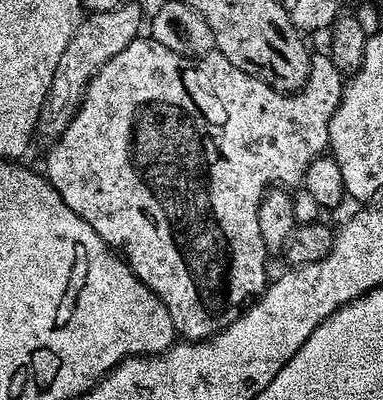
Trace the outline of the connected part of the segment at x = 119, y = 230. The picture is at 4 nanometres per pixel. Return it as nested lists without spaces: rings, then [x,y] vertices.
[[[153,39],[142,40],[128,43],[120,55],[112,55],[112,59],[108,59],[108,63],[96,71],[71,122],[51,144],[54,146],[46,157],[44,173],[60,199],[64,199],[64,203],[68,203],[68,207],[72,207],[72,211],[76,211],[76,215],[80,215],[80,219],[84,219],[84,223],[88,223],[88,227],[92,227],[92,231],[96,231],[96,235],[100,235],[100,239],[104,239],[111,249],[121,254],[130,270],[157,295],[164,307],[168,307],[175,330],[185,340],[204,341],[228,327],[228,323],[236,320],[242,310],[266,288],[268,250],[260,235],[260,199],[268,187],[297,186],[308,163],[327,152],[330,143],[328,127],[336,107],[342,101],[344,73],[325,52],[315,52],[311,56],[310,70],[302,88],[294,93],[281,93],[268,87],[268,83],[260,83],[260,79],[252,79],[252,75],[240,71],[240,67],[232,67],[232,63],[228,63],[228,59],[224,59],[217,51],[205,55],[187,55],[169,49],[169,44]]]

